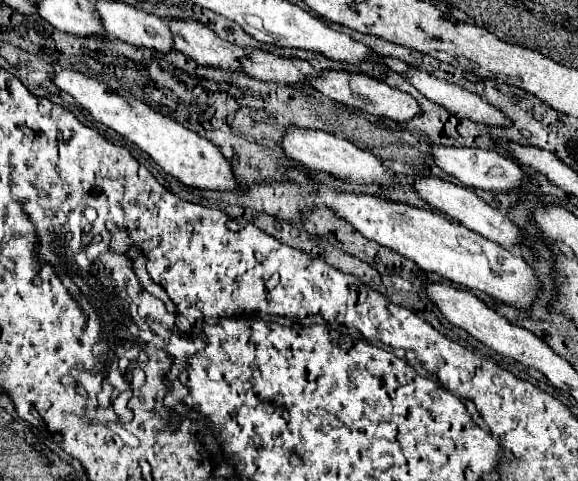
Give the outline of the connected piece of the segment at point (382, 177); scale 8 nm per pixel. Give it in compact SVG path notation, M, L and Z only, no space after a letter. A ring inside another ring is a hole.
M286 127L282 133L280 147L282 147L284 155L288 155L292 161L298 161L312 171L326 171L326 173L332 173L336 177L350 179L354 183L384 183L388 187L394 187L394 183L396 183L394 173L390 173L386 167L382 167L374 155L358 149L354 143L340 139L328 131Z

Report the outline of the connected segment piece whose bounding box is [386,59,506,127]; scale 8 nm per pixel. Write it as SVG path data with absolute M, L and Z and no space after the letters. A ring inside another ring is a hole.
M386 59L386 65L392 71L402 73L404 77L410 79L410 83L430 101L444 105L448 111L452 111L458 117L466 117L472 121L488 123L488 125L506 125L506 115L492 107L486 99L480 99L478 95L448 83L444 79L436 79L428 75L426 71L420 71L416 67L410 67L406 63L400 63L398 59Z

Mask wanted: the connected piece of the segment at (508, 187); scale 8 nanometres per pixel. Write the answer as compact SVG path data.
M432 145L432 161L436 167L440 167L444 173L456 177L460 183L472 189L486 189L486 191L512 191L524 185L526 175L524 171L506 159L504 155L480 147L444 147L444 145Z

